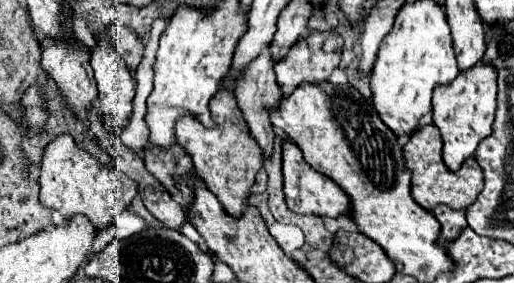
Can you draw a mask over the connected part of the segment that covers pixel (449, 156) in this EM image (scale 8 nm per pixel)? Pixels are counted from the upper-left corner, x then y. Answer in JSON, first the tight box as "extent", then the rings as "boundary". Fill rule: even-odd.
{"extent":[433,62,497,172],"boundary":[[[483,62],[461,72],[451,84],[439,86],[433,92],[433,124],[441,132],[443,162],[449,170],[457,172],[461,164],[475,154],[477,144],[491,134],[491,124],[497,106],[495,98],[497,98],[497,72],[491,64]]]}

